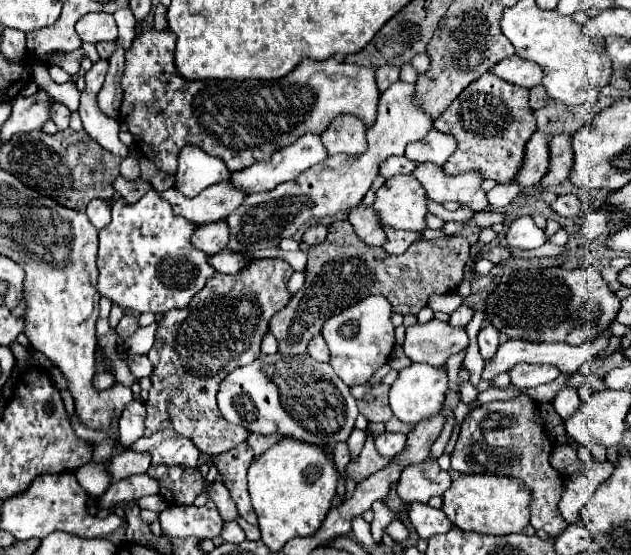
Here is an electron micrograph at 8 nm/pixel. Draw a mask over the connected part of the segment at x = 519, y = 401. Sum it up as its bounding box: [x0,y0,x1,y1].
[451,395,567,537]

